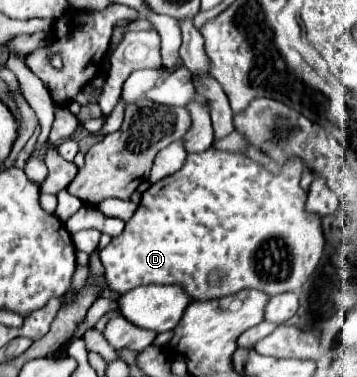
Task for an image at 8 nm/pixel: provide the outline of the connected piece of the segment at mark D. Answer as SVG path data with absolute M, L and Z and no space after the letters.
M214 147L186 157L182 169L142 193L134 217L120 237L99 252L109 288L122 295L138 285L180 285L194 301L234 295L242 289L258 289L266 295L300 291L316 269L324 235L320 217L304 211L306 191L300 189L302 161L292 159L280 175L268 173L246 155L224 153Z

